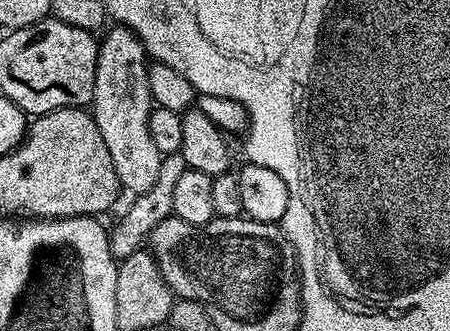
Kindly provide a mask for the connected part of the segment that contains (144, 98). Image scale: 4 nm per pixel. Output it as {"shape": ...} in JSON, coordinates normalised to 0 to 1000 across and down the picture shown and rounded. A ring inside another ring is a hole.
{"shape":[[[247,82],[227,103],[216,166],[216,239],[198,338],[209,353],[233,444],[251,480],[260,541],[291,589],[331,577],[349,550],[364,465],[356,462],[336,405],[340,326],[331,263],[331,163],[291,88]],[[240,97],[240,100],[238,100]],[[238,100],[238,103],[236,103]]]}

